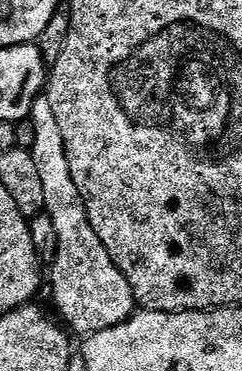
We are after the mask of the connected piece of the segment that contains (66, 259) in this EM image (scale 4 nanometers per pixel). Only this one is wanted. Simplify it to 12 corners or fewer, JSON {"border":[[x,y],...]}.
{"border":[[53,106],[33,151],[59,235],[49,268],[72,333],[125,322],[135,291],[89,222]]}

